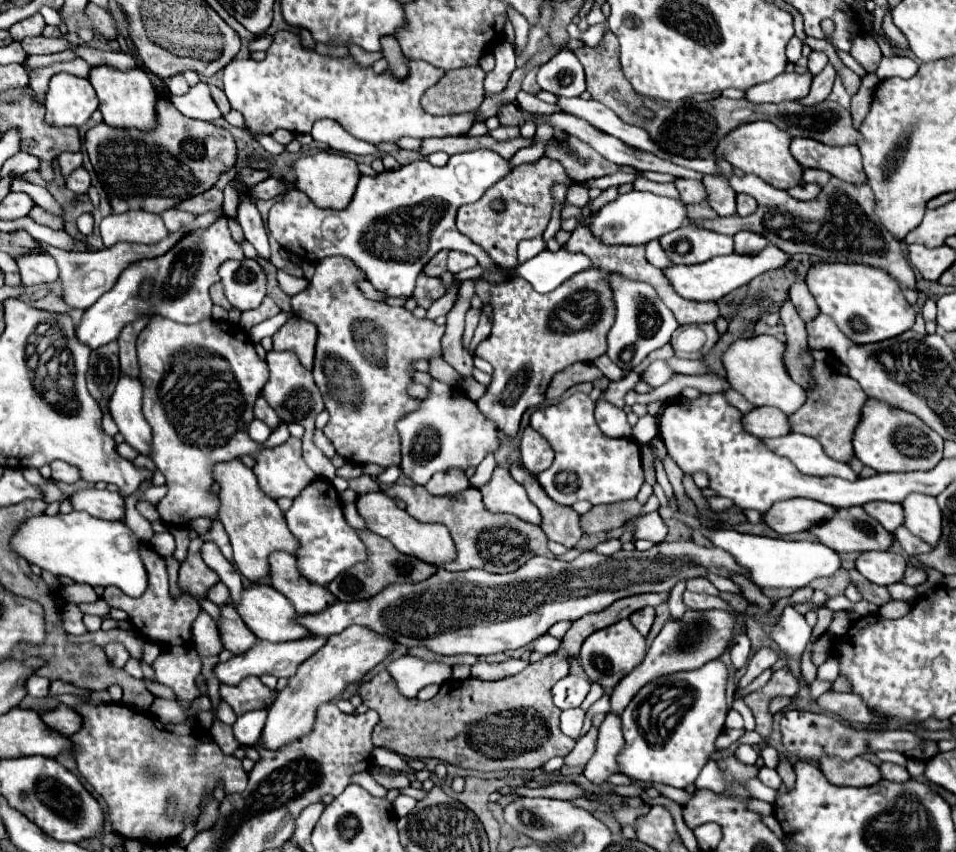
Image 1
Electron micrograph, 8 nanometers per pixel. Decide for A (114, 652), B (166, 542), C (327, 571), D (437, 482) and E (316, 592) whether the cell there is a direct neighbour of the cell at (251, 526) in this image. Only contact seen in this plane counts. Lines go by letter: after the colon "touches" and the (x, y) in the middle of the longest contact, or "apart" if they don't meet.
A: apart
B: apart
C: touches (291, 533)
D: apart
E: touches (275, 551)

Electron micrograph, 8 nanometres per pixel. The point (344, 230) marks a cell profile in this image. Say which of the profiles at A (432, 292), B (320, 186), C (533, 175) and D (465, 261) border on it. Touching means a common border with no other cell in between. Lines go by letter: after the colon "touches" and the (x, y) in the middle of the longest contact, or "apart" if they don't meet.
A: touches (415, 283)
B: touches (327, 208)
C: touches (473, 241)
D: touches (466, 253)

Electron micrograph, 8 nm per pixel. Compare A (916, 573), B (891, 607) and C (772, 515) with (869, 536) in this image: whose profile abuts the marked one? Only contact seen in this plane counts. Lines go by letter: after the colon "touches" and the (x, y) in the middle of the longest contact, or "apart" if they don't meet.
A: apart
B: apart
C: touches (821, 521)

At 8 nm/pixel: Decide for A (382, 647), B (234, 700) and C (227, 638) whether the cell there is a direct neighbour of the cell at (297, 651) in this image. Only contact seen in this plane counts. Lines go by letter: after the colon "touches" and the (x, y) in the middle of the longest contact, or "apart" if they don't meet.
A: touches (309, 657)
B: touches (239, 681)
C: touches (246, 650)

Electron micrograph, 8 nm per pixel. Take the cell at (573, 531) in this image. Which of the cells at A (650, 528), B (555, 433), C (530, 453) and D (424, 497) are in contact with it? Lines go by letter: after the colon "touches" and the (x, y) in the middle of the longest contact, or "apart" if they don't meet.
A: apart
B: touches (548, 495)
C: touches (527, 470)
D: touches (544, 532)

